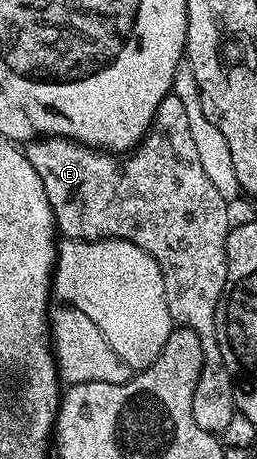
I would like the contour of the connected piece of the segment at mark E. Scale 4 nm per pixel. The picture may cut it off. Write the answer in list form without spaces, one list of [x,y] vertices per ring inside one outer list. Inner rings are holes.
[[[174,92],[161,99],[147,134],[126,155],[112,155],[70,141],[67,137],[40,137],[28,141],[25,152],[29,163],[33,163],[33,171],[37,171],[37,176],[41,179],[41,187],[45,187],[45,199],[49,199],[56,230],[64,238],[77,241],[128,241],[144,249],[159,265],[172,322],[176,326],[193,330],[200,339],[200,349],[203,352],[203,370],[193,391],[193,419],[197,419],[197,427],[222,435],[225,427],[229,427],[229,419],[237,415],[237,385],[231,372],[223,365],[215,322],[219,300],[227,282],[229,202],[221,197],[201,167],[192,132],[189,131],[188,113],[181,99]]]

